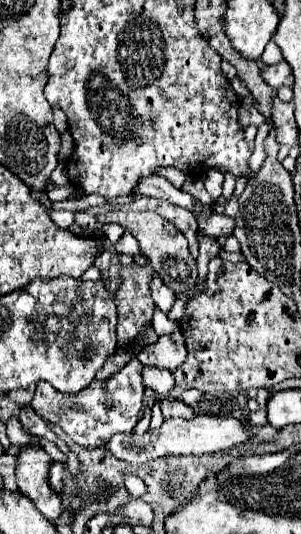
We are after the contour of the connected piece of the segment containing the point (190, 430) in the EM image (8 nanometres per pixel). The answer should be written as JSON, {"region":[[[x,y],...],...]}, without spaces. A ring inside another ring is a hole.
{"region":[[[199,415],[193,419],[167,419],[161,425],[159,435],[145,433],[145,435],[135,435],[135,433],[115,433],[105,447],[121,461],[133,463],[133,465],[143,465],[149,463],[157,457],[165,455],[205,455],[205,453],[215,453],[215,451],[225,451],[231,447],[237,447],[241,443],[247,443],[251,439],[251,431],[243,421],[237,421],[233,417],[213,417],[213,415]]]}

